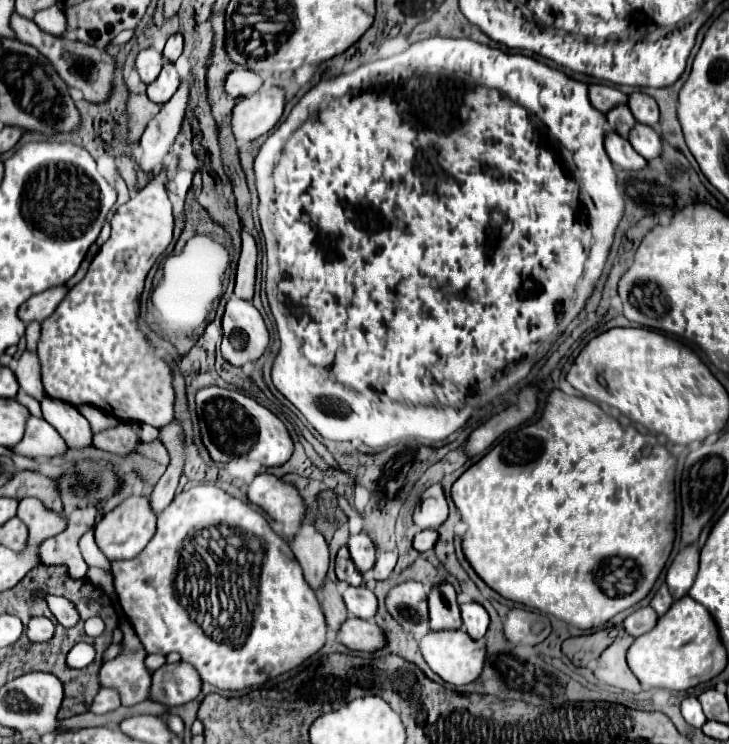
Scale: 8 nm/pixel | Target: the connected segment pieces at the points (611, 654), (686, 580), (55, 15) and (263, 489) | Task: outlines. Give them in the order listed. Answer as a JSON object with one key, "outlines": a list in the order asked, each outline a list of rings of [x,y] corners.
{"outlines":[[[[622,635],[618,637],[596,661],[594,667],[594,675],[608,685],[620,687],[624,691],[630,693],[640,693],[640,681],[636,679],[636,675],[630,671],[630,667],[626,665],[626,651],[628,647],[634,643],[632,635]]],[[[696,543],[686,545],[676,555],[676,559],[672,561],[672,565],[668,567],[666,583],[668,583],[668,589],[670,589],[670,593],[672,593],[674,599],[684,597],[688,593],[688,589],[692,587],[694,577],[698,573],[698,557],[700,557],[698,545]]],[[[52,5],[48,9],[42,9],[36,13],[34,23],[40,27],[40,31],[54,35],[54,37],[64,37],[66,35],[66,21],[64,21],[64,13]]],[[[262,473],[248,487],[250,501],[262,507],[274,521],[282,523],[282,535],[292,539],[306,517],[306,505],[292,483]]]]}

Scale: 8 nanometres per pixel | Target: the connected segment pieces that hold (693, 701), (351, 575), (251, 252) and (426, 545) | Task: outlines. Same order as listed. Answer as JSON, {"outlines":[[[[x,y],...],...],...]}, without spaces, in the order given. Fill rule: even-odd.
{"outlines":[[[[686,697],[682,701],[682,717],[686,719],[686,723],[690,723],[692,727],[702,727],[706,723],[706,717],[702,713],[702,707],[698,703],[696,697]]],[[[342,547],[336,555],[336,575],[340,581],[346,581],[350,585],[360,585],[360,581],[362,581],[362,575],[358,573],[356,565],[352,563],[346,547]]],[[[242,231],[242,253],[236,271],[236,289],[234,295],[244,301],[252,301],[256,283],[256,243],[254,237]]],[[[424,529],[414,537],[414,549],[420,551],[420,553],[426,553],[436,545],[436,541],[438,541],[438,531]]]]}

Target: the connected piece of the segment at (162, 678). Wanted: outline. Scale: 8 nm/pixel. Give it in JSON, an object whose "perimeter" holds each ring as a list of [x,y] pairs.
{"perimeter":[[[178,661],[174,665],[166,663],[152,675],[150,699],[168,707],[176,707],[196,699],[200,689],[202,681],[192,665],[184,661]]]}

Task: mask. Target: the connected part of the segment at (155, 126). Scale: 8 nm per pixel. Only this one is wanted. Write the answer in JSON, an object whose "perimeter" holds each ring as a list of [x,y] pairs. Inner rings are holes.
{"perimeter":[[[188,73],[182,79],[182,85],[174,93],[174,97],[168,103],[164,103],[160,113],[148,123],[148,127],[140,139],[142,151],[136,159],[136,165],[142,171],[150,171],[150,169],[162,165],[162,159],[172,149],[176,135],[180,133],[184,115],[186,115],[192,81],[194,81],[194,77],[192,77],[192,73]]]}

